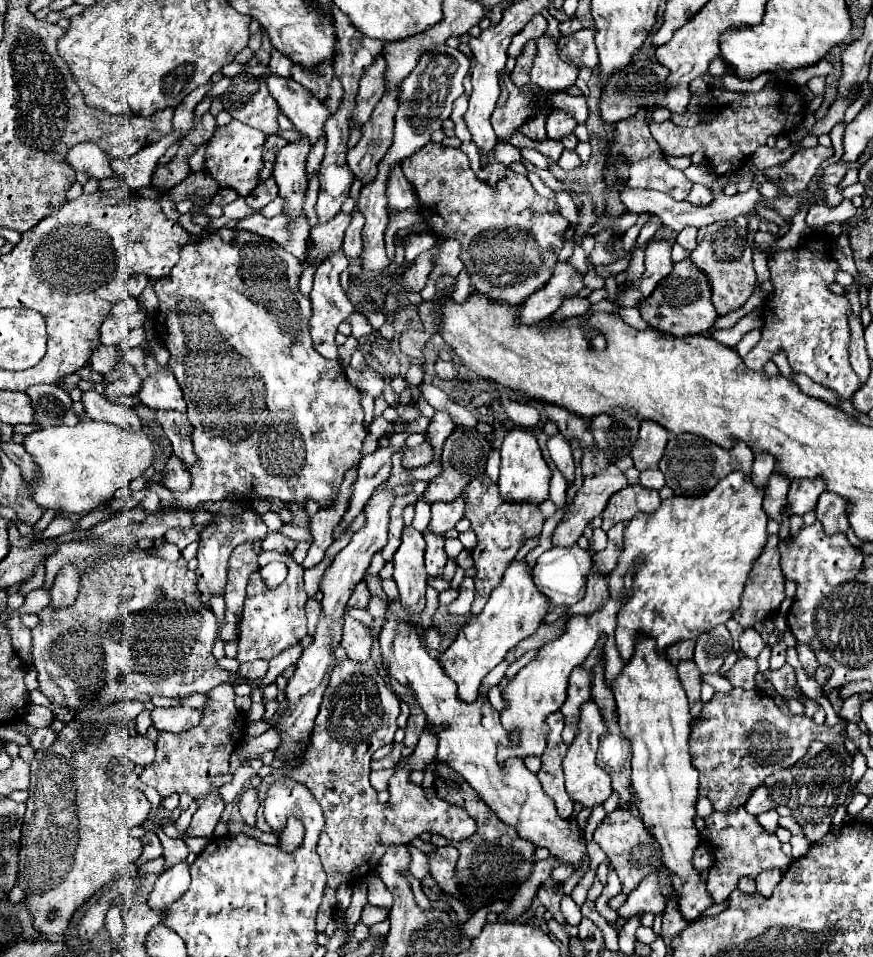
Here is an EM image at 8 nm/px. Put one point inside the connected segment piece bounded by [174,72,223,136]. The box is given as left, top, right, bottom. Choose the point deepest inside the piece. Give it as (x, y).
(184, 113)

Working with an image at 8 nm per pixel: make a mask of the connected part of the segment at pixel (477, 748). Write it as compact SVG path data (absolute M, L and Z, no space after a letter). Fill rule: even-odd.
M388 604L386 610L388 624L380 634L380 650L382 658L390 662L390 676L396 678L400 684L410 686L416 692L416 700L422 706L426 720L438 728L440 724L448 724L446 730L438 732L438 762L448 764L452 770L464 776L464 780L484 798L484 802L496 812L496 816L514 826L518 836L530 840L538 848L548 848L550 854L564 866L572 866L574 872L582 868L584 858L588 856L584 832L580 830L576 818L560 818L556 804L552 798L546 796L538 778L520 762L512 758L506 762L504 768L496 762L496 748L500 744L508 744L508 734L500 724L500 714L492 706L484 704L484 712L478 702L466 704L460 702L456 696L456 684L444 674L440 664L428 654L424 648L418 630L400 620Z

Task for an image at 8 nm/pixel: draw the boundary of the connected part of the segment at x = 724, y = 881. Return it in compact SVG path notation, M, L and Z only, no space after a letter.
M744 806L732 814L714 812L712 816L708 816L706 818L706 830L700 832L700 840L706 842L714 854L714 866L708 872L708 892L712 894L716 904L728 900L730 892L736 890L738 882L744 876L756 878L760 872L770 870L770 868L786 870L790 866L790 862L794 860L782 852L782 844L776 838L776 834L768 834L758 824L756 816L748 814L744 810Z

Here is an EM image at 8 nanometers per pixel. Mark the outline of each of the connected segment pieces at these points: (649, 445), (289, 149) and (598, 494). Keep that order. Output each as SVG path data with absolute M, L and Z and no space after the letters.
M642 422L638 440L630 450L630 456L634 460L634 468L644 472L650 468L658 468L658 462L664 456L664 446L668 442L668 430L664 430L656 422Z
M300 136L298 142L290 142L280 150L274 164L274 180L278 184L278 194L286 200L284 214L288 218L304 216L304 192L308 188L306 178L306 158L310 152L310 142Z
M610 464L608 470L592 478L584 478L582 488L574 496L564 518L558 522L552 534L552 546L574 546L582 536L584 526L588 526L590 520L600 516L610 496L624 486L628 486L626 478L614 464Z

